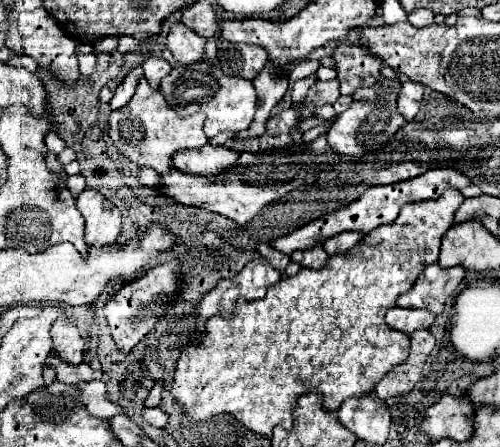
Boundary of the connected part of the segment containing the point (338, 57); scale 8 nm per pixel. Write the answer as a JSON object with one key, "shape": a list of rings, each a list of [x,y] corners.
{"shape":[[[359,44],[337,46],[333,52],[333,62],[341,94],[353,94],[359,86],[373,86],[379,78],[381,62],[377,62],[377,58]]]}

